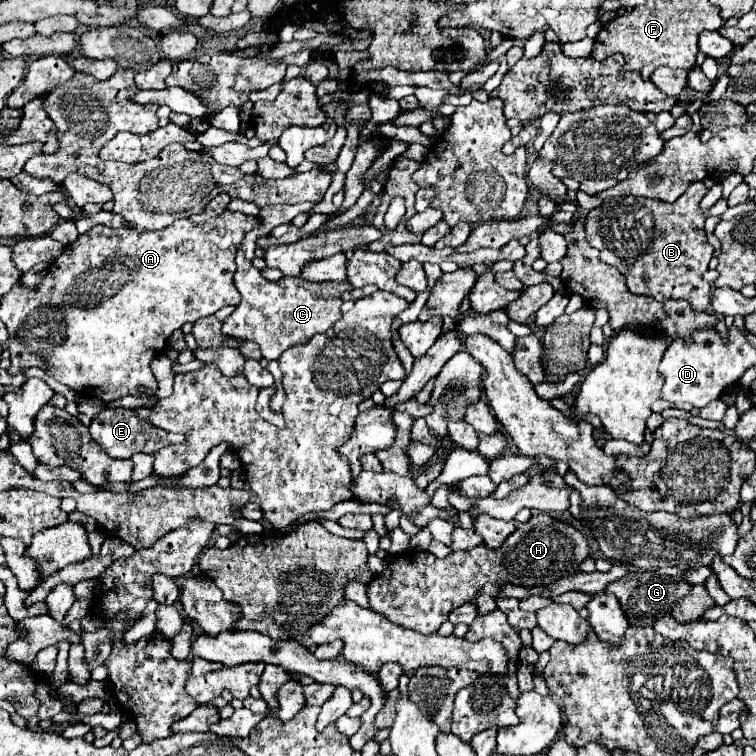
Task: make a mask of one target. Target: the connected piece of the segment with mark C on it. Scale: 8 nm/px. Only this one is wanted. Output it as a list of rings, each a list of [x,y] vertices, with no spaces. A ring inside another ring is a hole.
[[[298,203],[298,205],[266,205],[260,209],[260,219],[262,225],[258,229],[252,229],[246,233],[238,255],[236,255],[236,273],[234,273],[234,283],[242,295],[240,305],[236,311],[222,323],[222,333],[228,337],[236,339],[250,339],[256,341],[262,349],[262,357],[272,361],[278,359],[288,347],[308,343],[312,335],[324,333],[330,329],[340,317],[340,305],[342,305],[342,293],[352,289],[348,281],[344,283],[312,283],[312,281],[302,281],[302,277],[282,277],[280,281],[268,281],[262,277],[262,271],[252,267],[254,259],[254,249],[256,249],[256,239],[270,233],[276,225],[290,223],[298,213],[302,211],[312,211],[314,205],[310,203]]]

